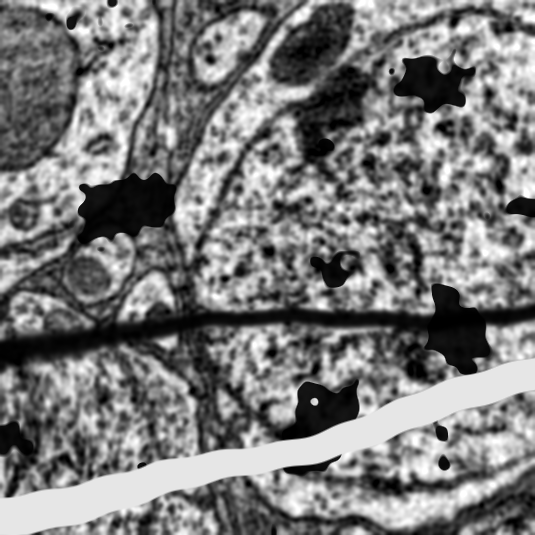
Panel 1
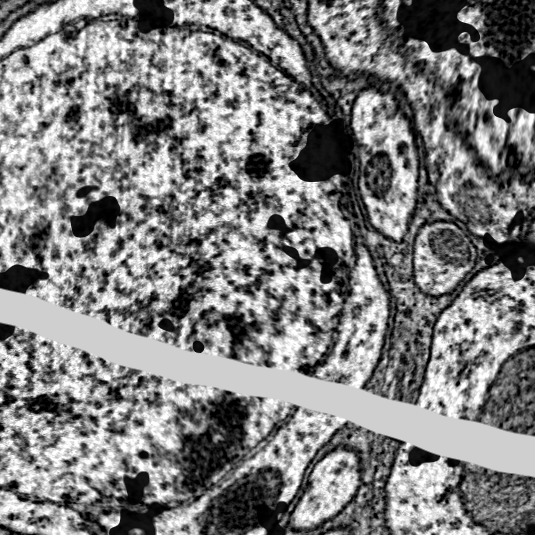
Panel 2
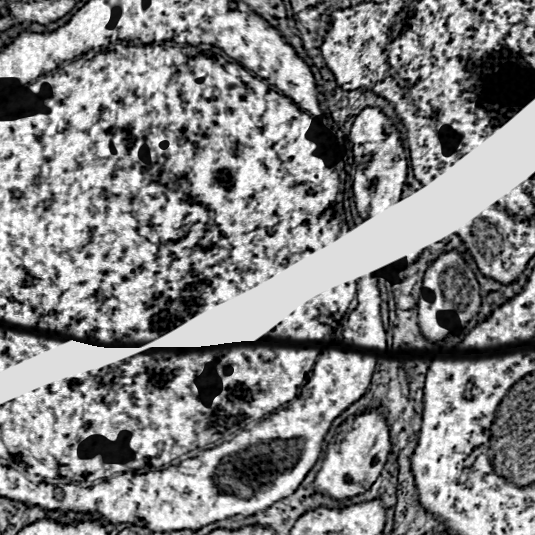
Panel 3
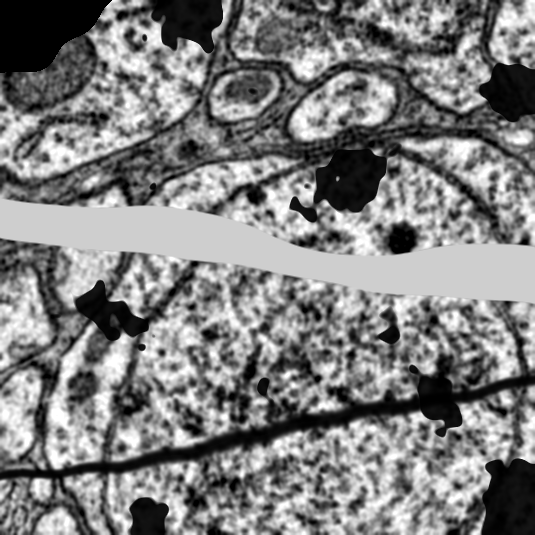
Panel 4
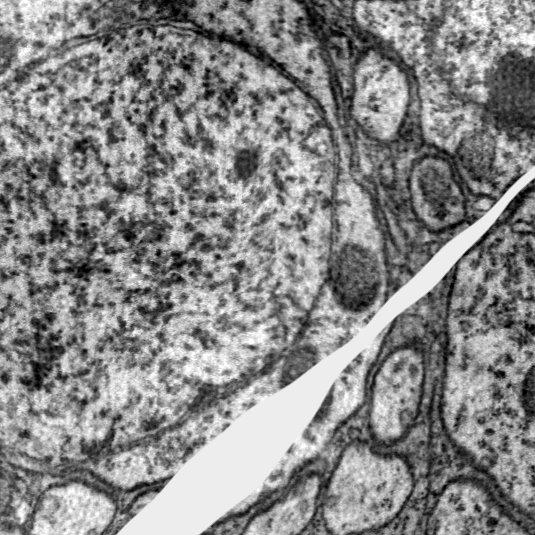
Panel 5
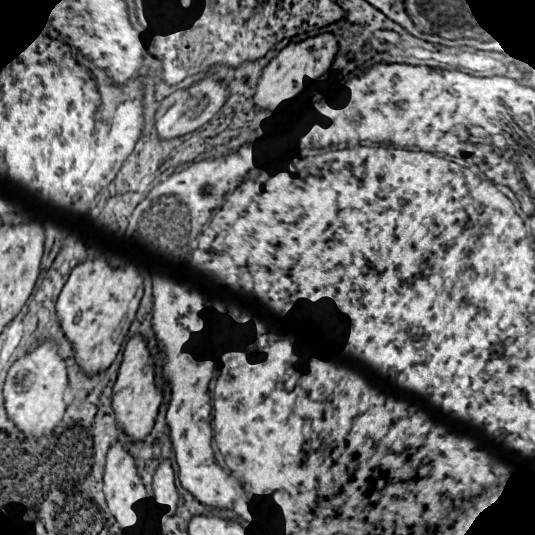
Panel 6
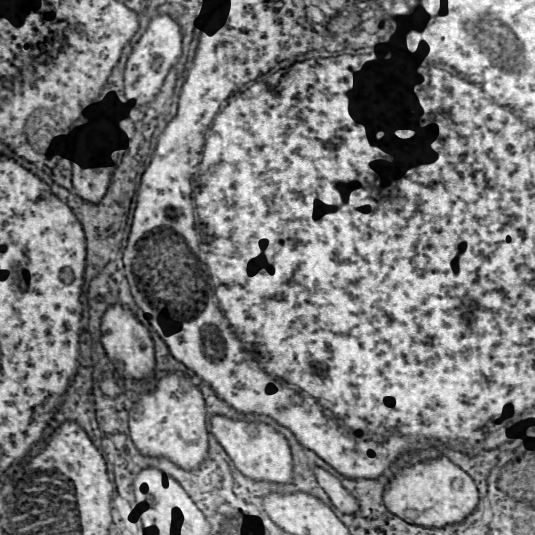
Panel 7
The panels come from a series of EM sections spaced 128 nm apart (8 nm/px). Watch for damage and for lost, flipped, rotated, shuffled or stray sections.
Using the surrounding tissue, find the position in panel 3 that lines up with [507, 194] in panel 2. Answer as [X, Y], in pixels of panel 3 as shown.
[520, 238]

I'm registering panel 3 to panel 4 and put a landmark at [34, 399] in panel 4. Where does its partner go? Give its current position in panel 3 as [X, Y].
[250, 522]

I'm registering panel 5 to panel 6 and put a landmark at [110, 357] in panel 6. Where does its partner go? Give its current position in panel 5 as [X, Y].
[337, 490]

